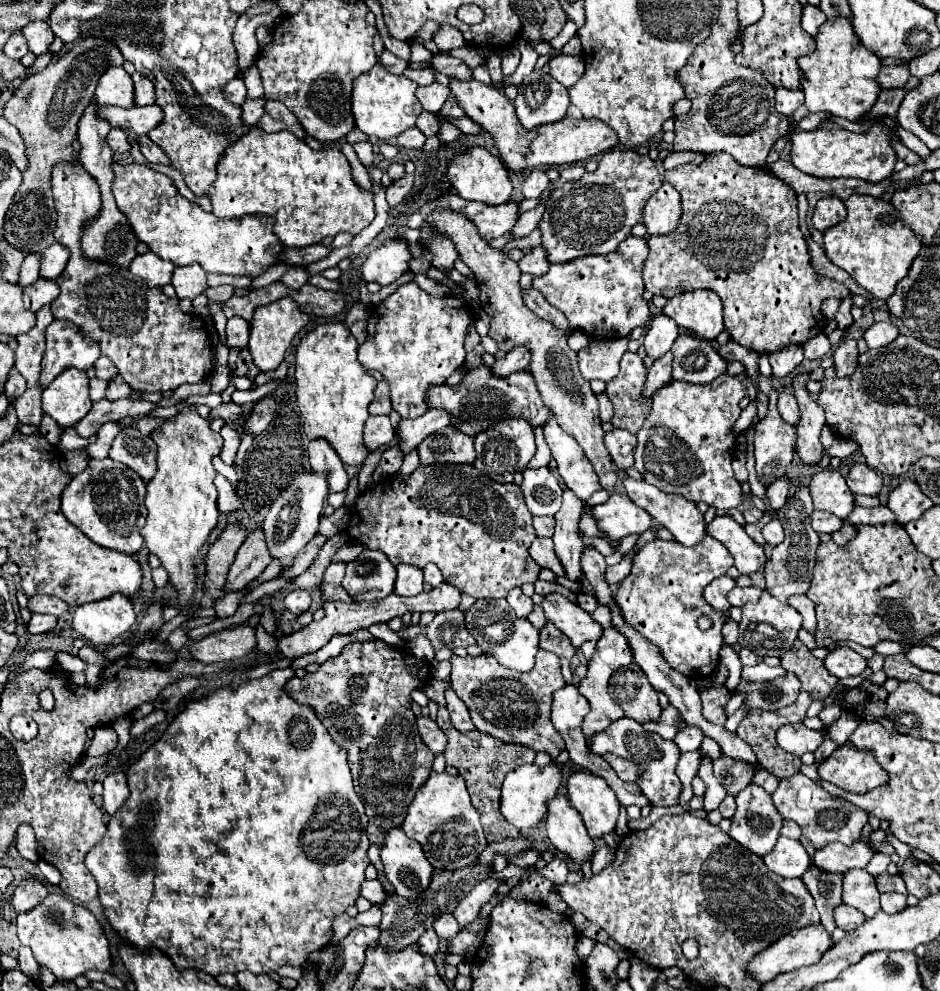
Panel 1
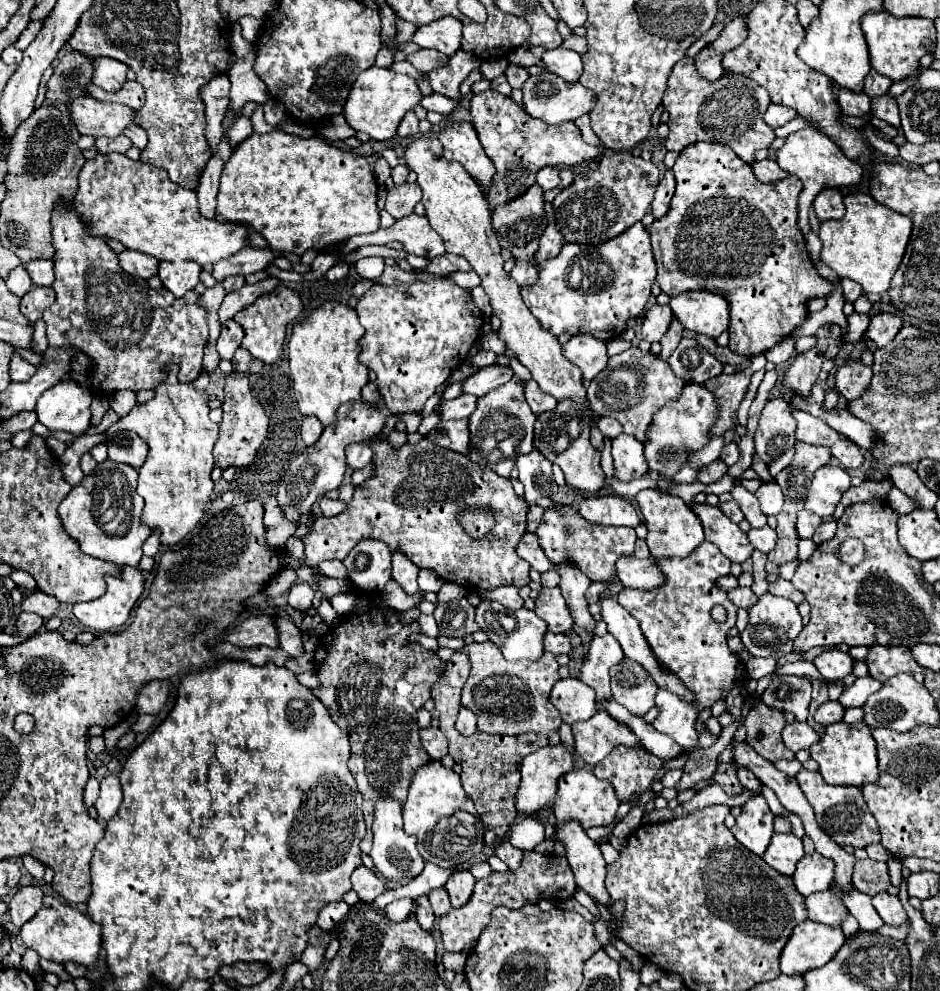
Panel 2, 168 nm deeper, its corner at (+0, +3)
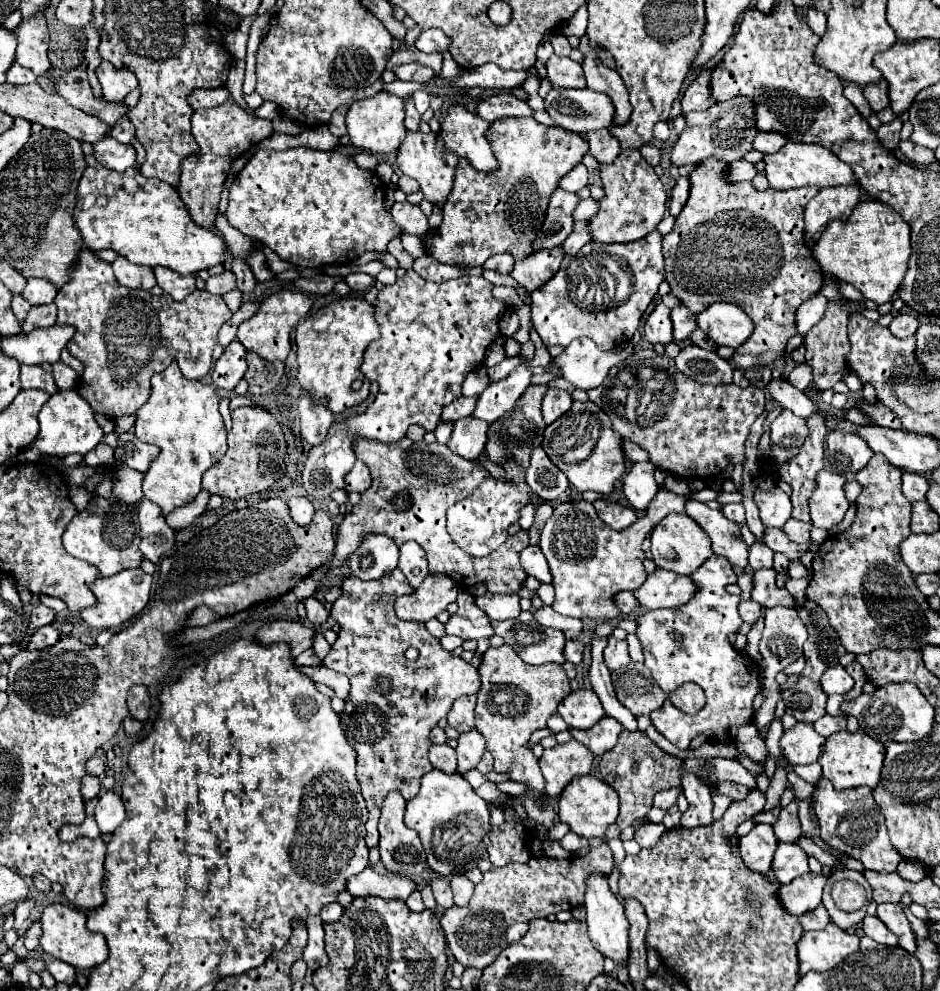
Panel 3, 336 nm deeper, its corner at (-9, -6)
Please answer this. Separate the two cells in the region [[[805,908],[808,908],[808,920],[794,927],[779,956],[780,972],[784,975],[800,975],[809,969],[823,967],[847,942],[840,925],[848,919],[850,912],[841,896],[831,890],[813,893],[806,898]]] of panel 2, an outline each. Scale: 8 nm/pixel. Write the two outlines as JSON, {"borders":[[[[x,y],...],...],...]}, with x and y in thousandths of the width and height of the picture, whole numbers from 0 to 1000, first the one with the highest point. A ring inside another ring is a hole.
{"borders":[[[[884,898],[865,901],[857,906],[860,927],[877,933],[894,934],[902,924],[902,916],[896,911],[895,904]]],[[[860,927],[843,938],[829,965],[830,981],[851,984],[876,976],[899,954],[894,934],[877,933]]]]}

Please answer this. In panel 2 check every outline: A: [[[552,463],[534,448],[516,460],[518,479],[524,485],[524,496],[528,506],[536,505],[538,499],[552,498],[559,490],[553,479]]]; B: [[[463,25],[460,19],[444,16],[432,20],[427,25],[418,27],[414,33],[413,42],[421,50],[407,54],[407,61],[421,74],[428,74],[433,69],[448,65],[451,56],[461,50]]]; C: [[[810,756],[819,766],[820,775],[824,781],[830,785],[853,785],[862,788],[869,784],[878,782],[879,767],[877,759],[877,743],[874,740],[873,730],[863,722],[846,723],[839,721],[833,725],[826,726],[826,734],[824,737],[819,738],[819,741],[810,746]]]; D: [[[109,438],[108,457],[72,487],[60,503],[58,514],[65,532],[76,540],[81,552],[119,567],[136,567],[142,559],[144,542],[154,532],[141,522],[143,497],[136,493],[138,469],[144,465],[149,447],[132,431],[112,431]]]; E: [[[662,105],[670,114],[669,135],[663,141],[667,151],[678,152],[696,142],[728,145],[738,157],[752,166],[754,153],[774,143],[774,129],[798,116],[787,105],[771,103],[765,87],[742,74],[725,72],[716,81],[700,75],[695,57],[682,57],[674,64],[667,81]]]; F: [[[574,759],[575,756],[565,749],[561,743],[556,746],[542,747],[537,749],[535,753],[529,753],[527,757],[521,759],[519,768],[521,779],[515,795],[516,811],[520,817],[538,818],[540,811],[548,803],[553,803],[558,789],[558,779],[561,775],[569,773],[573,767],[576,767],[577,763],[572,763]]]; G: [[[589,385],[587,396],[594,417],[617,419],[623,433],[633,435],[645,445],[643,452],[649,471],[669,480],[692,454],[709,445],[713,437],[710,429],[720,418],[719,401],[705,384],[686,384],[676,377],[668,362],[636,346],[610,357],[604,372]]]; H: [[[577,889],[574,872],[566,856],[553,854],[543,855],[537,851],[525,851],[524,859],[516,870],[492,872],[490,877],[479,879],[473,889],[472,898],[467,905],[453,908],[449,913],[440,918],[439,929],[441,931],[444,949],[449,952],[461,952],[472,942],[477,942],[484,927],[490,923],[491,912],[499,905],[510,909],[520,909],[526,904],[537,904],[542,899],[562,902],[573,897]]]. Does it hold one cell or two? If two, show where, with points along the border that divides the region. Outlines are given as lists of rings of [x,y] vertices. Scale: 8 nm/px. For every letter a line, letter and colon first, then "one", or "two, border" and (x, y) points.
A: one
B: two, border (421, 48), (435, 48), (450, 56)
C: one
D: two, border (107, 458), (115, 462), (130, 464), (137, 470)
E: two, border (771, 103), (764, 111), (763, 120), (774, 128)
F: one
G: two, border (687, 384), (679, 391), (677, 396), (668, 400), (652, 416), (643, 442)
H: one

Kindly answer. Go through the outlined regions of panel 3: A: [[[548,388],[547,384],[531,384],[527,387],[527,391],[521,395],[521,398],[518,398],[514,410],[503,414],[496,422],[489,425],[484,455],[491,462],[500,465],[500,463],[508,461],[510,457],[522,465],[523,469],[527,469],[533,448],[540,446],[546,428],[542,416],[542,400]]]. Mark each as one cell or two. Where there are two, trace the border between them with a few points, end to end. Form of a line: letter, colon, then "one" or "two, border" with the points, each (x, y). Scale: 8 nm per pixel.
A: one

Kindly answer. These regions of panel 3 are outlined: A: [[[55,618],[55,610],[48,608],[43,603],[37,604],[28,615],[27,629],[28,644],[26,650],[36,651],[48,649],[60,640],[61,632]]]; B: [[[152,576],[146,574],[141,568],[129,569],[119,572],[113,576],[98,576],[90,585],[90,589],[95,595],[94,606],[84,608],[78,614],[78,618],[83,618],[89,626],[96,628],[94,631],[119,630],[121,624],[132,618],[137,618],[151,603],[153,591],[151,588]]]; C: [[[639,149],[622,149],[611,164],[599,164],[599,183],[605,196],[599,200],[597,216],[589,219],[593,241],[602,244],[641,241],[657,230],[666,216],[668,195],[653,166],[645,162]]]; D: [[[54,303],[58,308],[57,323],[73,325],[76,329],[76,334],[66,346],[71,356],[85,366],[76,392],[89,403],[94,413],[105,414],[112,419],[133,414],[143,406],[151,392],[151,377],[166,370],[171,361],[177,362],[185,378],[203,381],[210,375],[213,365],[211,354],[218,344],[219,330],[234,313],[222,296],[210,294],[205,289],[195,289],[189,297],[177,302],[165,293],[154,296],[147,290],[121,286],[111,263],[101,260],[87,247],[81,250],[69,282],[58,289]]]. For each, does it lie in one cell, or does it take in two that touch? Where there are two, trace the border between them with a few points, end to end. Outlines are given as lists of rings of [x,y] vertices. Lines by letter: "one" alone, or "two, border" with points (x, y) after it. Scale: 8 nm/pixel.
A: two, border (55, 624), (41, 625), (28, 635)
B: one
C: one
D: one

